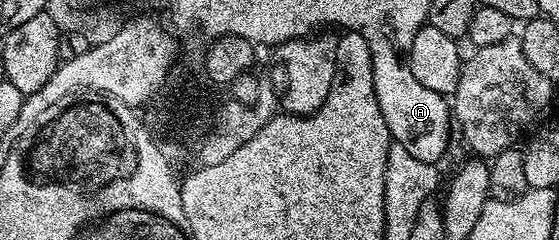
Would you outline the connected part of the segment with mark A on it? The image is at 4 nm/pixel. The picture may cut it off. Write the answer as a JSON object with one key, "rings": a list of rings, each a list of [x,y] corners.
{"rings":[[[377,31],[363,33],[371,49],[373,58],[373,81],[377,85],[379,109],[387,121],[392,142],[403,145],[412,157],[425,163],[436,164],[437,158],[449,145],[449,123],[451,127],[451,103],[446,96],[435,93],[435,89],[427,89],[411,73],[408,49],[393,47],[387,37],[383,39]]]}

